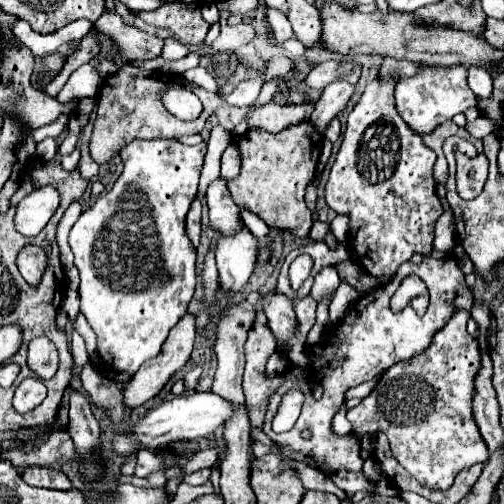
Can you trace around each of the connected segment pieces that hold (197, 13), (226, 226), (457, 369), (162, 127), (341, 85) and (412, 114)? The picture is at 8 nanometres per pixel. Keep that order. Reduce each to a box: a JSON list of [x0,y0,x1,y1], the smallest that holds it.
[[133,2,209,44],[207,178,241,234],[347,312,489,490],[89,64,220,164],[311,80,355,134],[395,66,475,136]]

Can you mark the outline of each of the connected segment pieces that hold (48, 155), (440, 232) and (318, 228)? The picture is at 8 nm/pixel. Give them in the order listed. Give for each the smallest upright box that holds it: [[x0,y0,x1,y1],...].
[[37,138,57,160],[435,210,457,250],[308,220,330,241]]

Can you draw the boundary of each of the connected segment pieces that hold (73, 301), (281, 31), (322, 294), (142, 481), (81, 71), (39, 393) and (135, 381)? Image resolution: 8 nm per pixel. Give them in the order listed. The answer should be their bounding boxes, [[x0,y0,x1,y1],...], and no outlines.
[[63,290,79,322],[267,8,293,44],[313,266,340,300],[137,470,167,488],[59,63,103,102],[13,378,43,412],[123,314,195,408]]

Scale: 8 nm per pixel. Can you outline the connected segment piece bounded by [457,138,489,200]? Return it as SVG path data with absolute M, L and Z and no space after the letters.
M472 138L472 143L479 152L477 158L473 158L471 164L465 164L465 170L457 168L457 194L463 200L473 200L481 194L483 184L487 180L487 168L489 168L489 160L483 154L482 140Z

